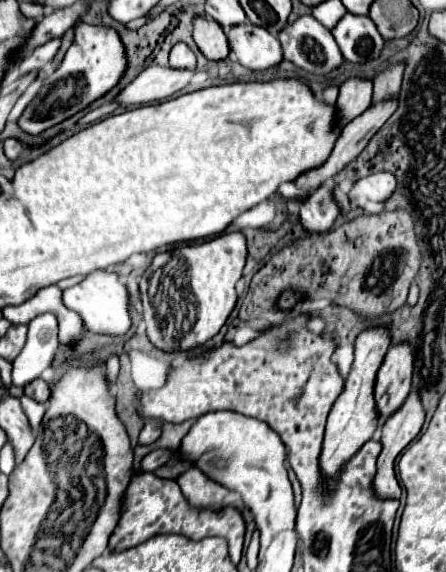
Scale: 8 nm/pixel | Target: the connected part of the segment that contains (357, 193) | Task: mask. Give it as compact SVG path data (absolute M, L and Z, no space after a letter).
M377 172L357 180L349 192L349 200L357 208L365 208L367 204L373 204L373 202L385 202L385 198L393 194L395 186L397 182L393 174Z

